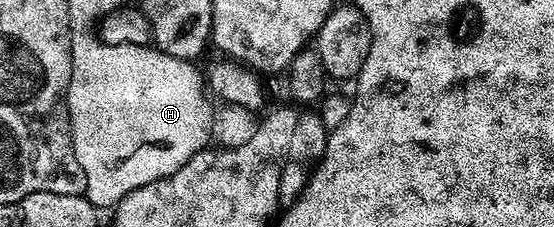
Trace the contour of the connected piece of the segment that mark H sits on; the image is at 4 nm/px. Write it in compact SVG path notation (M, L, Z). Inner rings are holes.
M71 32L70 50L72 51L72 75L70 76L68 91L66 92L64 112L70 122L74 154L80 163L80 167L84 167L84 179L86 180L84 196L94 206L103 207L102 205L107 205L107 207L113 207L117 205L123 197L128 196L132 191L136 191L136 187L144 187L148 183L159 181L168 175L172 175L180 167L184 167L184 163L188 163L188 159L192 159L192 155L196 155L211 144L210 122L212 120L212 105L206 102L208 89L204 84L203 74L202 77L198 74L197 68L199 66L195 62L181 61L172 55L161 53L150 45L106 45L99 41L93 32Z

